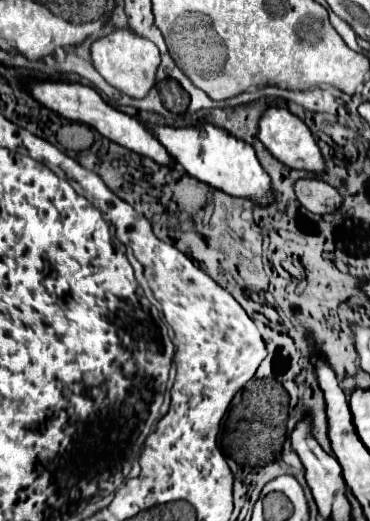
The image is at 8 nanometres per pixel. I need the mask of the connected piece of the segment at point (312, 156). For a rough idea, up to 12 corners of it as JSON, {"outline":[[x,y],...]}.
{"outline":[[286,108],[264,110],[258,138],[290,168],[324,170],[310,128]]}

